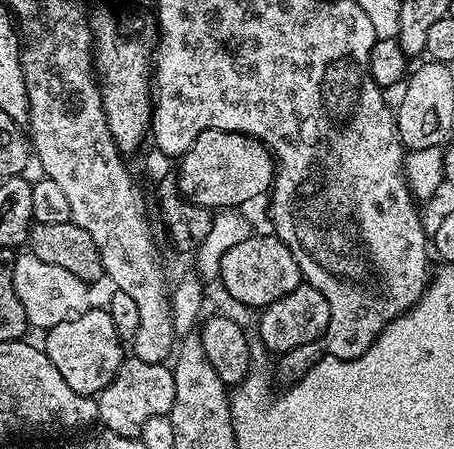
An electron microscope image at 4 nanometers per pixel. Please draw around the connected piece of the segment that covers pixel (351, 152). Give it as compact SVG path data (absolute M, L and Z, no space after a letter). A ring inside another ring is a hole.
M340 53L336 61L328 61L328 65L344 65L340 73L332 73L332 101L340 101L340 113L348 113L352 121L348 121L348 129L308 129L308 133L300 133L304 141L296 141L296 145L292 145L292 153L275 153L276 178L272 181L270 190L272 225L276 228L273 229L274 235L282 243L286 243L286 247L290 247L300 268L301 278L318 291L322 291L322 295L326 295L326 303L330 303L330 323L328 332L324 334L322 340L325 350L331 356L340 357L344 361L352 361L355 357L362 356L375 342L376 336L387 327L388 322L407 313L420 300L424 290L430 284L427 273L430 233L427 228L424 230L424 225L416 214L414 197L409 192L408 183L405 181L406 149L400 142L393 106L388 106L388 101L384 98L385 90L377 85L367 73L360 70L360 63L367 60L368 56L364 53ZM356 85L364 85L364 89L356 93Z

